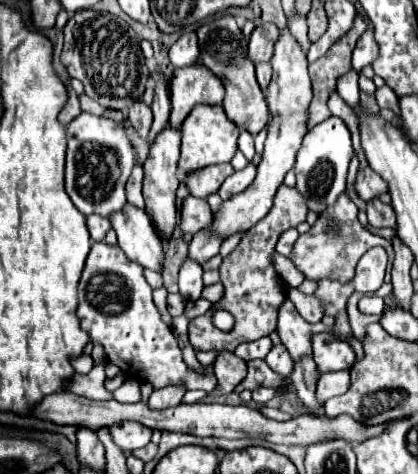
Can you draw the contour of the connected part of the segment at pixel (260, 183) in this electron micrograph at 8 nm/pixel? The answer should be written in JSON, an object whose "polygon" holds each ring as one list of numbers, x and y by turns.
{"polygon":[[287,29,281,31,279,41,275,43,275,55,271,59,271,65,273,65,273,79,267,87,267,105,273,117,267,125,269,133,265,139,263,159,257,167,257,177,253,185,249,185,243,193,231,197,229,201,225,201,219,213,213,217,207,229,211,229,217,235,231,237,237,231,249,231,257,221,261,221,269,213,269,207,273,205,273,197,279,185,283,183,287,171,293,169,295,155,307,133,307,107,311,103,311,81,307,73,309,63,303,49]]}

